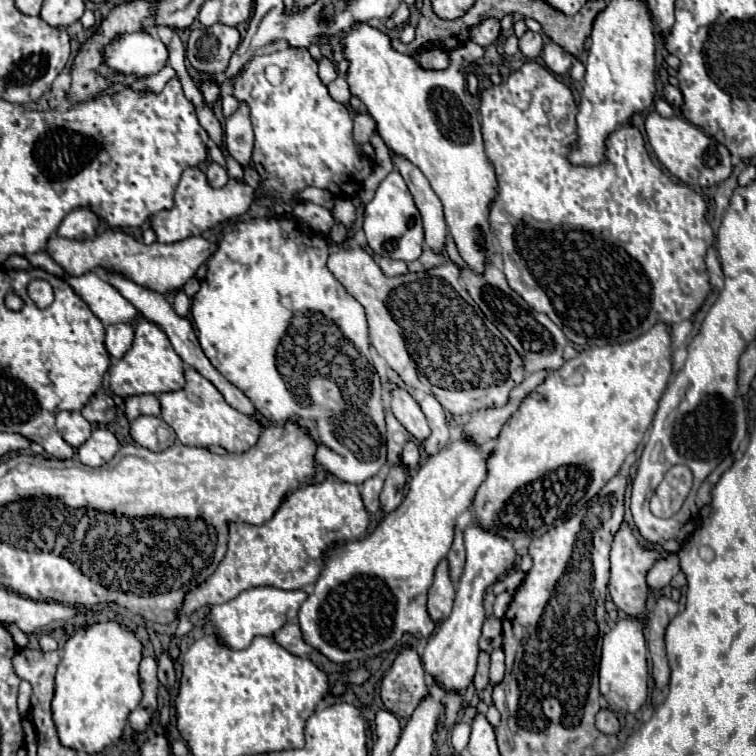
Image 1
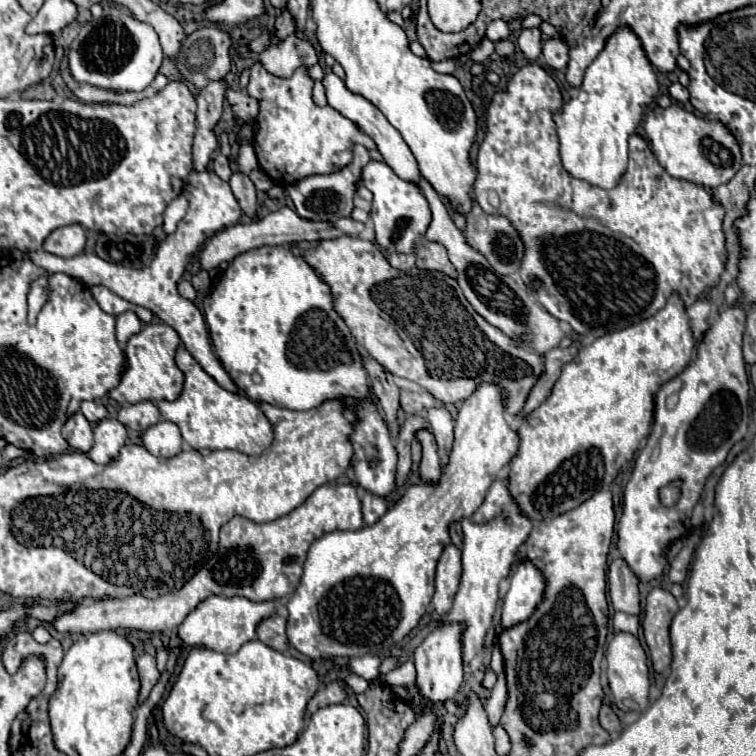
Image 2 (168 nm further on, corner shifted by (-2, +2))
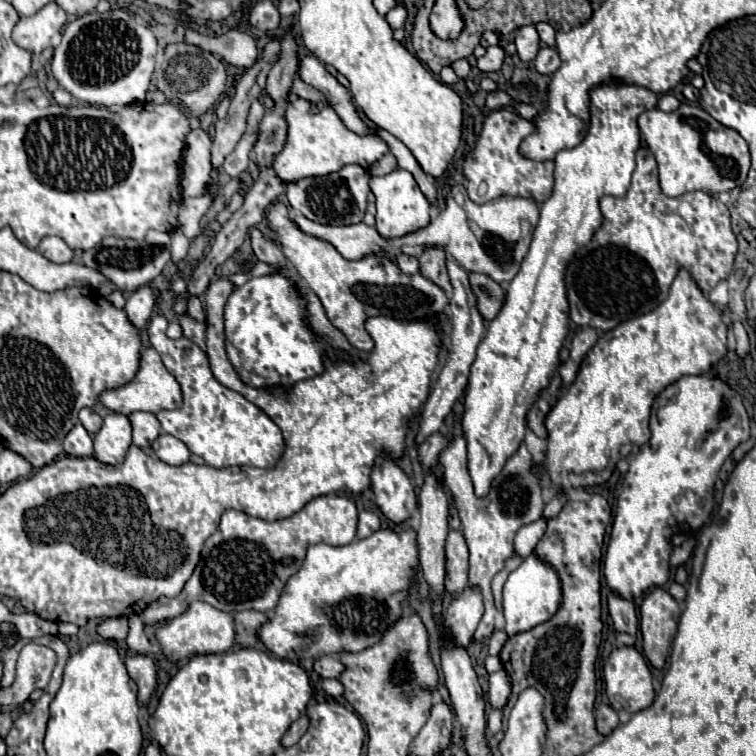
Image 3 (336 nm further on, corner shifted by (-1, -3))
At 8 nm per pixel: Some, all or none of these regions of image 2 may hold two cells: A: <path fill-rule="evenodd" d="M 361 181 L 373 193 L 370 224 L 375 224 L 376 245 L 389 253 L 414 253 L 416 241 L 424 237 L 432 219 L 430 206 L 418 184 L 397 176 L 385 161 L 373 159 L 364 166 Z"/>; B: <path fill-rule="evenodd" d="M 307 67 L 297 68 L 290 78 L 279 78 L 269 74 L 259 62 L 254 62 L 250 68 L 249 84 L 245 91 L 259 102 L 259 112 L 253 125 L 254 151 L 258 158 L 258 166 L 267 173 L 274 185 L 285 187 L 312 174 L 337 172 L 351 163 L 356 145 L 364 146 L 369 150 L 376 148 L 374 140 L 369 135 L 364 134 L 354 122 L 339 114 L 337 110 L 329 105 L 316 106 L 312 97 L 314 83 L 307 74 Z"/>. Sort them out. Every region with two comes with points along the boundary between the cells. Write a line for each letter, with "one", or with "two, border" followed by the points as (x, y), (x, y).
A: one
B: one

